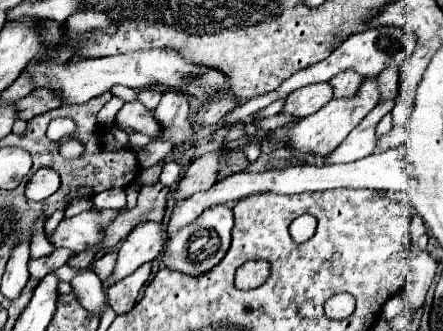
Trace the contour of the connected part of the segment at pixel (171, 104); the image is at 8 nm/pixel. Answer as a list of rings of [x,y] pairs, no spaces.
[[[164,91],[160,105],[156,107],[156,119],[162,123],[164,133],[160,139],[172,141],[174,145],[186,143],[192,139],[192,121],[190,121],[190,107],[186,95],[178,95],[178,91]]]

